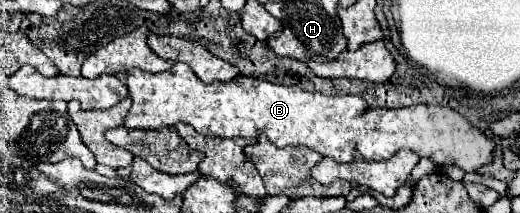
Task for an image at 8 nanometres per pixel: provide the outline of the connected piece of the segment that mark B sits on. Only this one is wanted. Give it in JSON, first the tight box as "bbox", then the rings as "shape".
{"bbox":[124,62,494,172],"shape":[[[178,62],[166,72],[150,74],[142,70],[130,70],[128,72],[128,94],[132,98],[132,108],[128,116],[124,118],[124,128],[128,130],[156,130],[162,126],[174,126],[178,122],[190,124],[194,130],[200,134],[208,136],[222,136],[222,138],[234,138],[234,136],[246,136],[246,138],[256,138],[256,136],[266,136],[274,146],[306,146],[324,158],[332,158],[334,162],[346,164],[350,160],[374,160],[380,162],[380,158],[388,160],[392,158],[398,150],[406,148],[416,152],[420,158],[430,158],[438,166],[458,166],[464,172],[476,172],[480,166],[492,162],[492,150],[494,142],[486,138],[478,128],[474,128],[464,116],[450,108],[442,106],[408,106],[408,108],[370,108],[362,98],[356,96],[324,96],[318,92],[306,92],[300,90],[298,86],[282,86],[282,84],[272,84],[266,80],[258,78],[246,78],[238,76],[232,82],[214,82],[214,84],[204,84],[188,64]]]}

